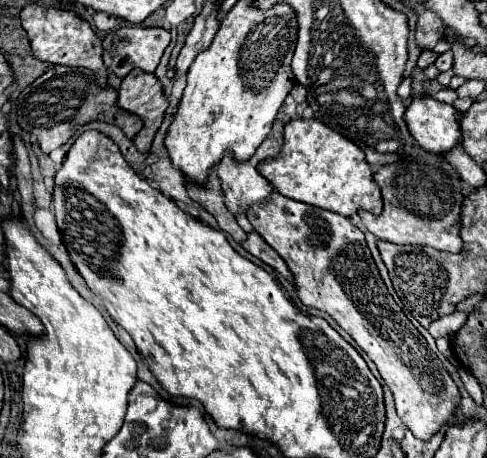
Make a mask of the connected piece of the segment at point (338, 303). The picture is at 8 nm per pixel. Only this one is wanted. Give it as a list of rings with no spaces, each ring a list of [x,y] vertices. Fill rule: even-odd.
[[[275,191],[263,203],[251,203],[247,219],[287,263],[301,303],[331,315],[371,357],[393,391],[399,419],[415,437],[431,439],[443,425],[455,421],[459,389],[413,319],[389,295],[361,229],[343,215],[289,201]]]

